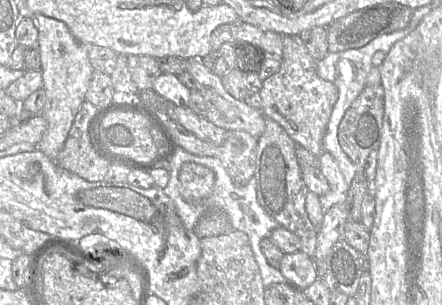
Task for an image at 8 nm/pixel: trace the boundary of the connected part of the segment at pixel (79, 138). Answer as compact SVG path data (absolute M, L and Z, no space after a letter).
M88 100L82 103L56 161L60 167L90 182L103 181L110 167L110 163L93 150L88 140L87 126L96 109L97 107Z

